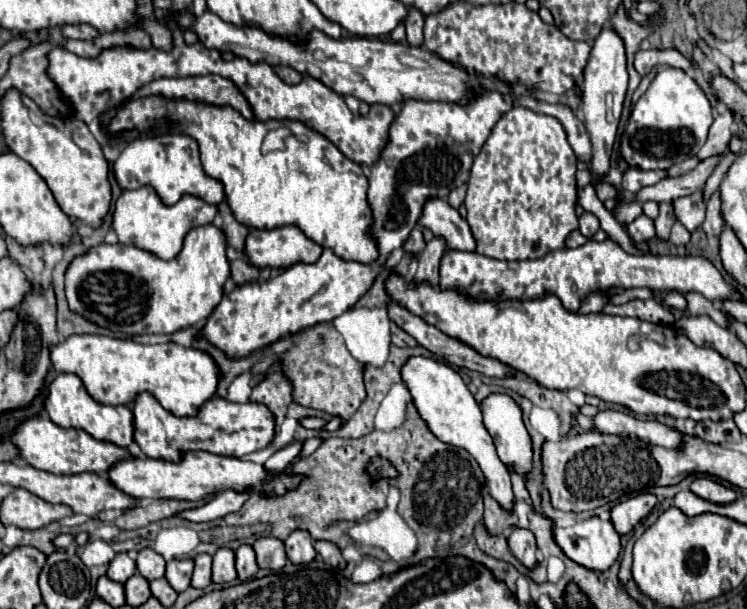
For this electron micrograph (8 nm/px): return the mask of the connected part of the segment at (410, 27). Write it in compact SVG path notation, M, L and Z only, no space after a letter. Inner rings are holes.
M412 7L410 13L408 13L408 17L406 17L406 21L404 21L404 25L406 25L406 41L408 41L410 45L414 45L414 47L422 45L424 15L422 15L418 9Z

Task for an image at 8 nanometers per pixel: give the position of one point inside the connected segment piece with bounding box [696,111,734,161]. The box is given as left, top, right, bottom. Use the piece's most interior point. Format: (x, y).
(719, 135)

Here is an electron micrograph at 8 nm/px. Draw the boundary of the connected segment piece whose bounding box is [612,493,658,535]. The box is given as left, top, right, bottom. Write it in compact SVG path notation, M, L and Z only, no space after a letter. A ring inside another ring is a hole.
M642 493L636 497L630 497L618 505L612 507L612 523L620 535L626 535L636 523L640 523L656 505L656 495Z

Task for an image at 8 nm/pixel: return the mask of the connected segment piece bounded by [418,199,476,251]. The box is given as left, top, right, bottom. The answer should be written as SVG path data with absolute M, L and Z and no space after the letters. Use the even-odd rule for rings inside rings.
M430 199L424 205L424 215L418 223L428 227L436 237L442 237L448 249L476 251L476 239L468 227L468 221L462 219L460 213L444 199Z

